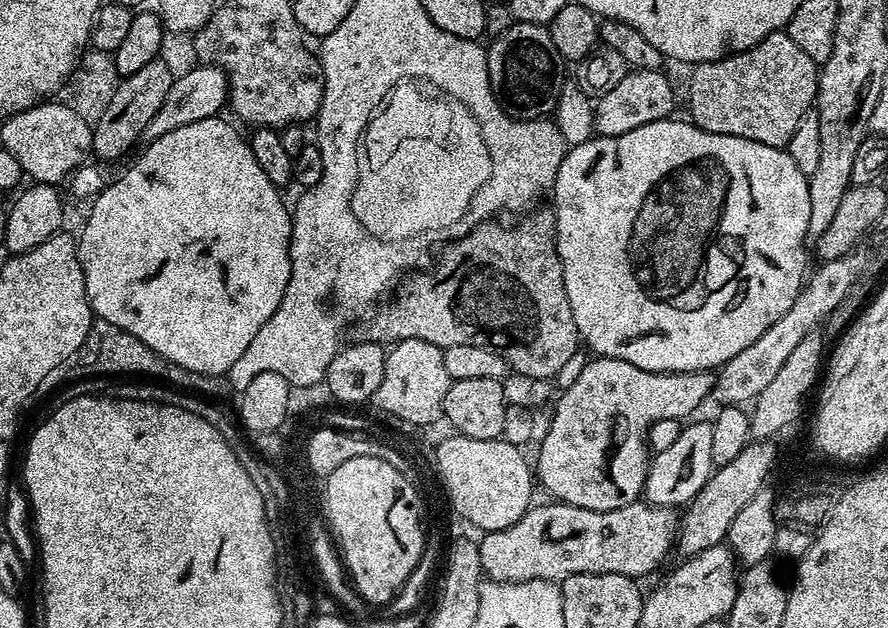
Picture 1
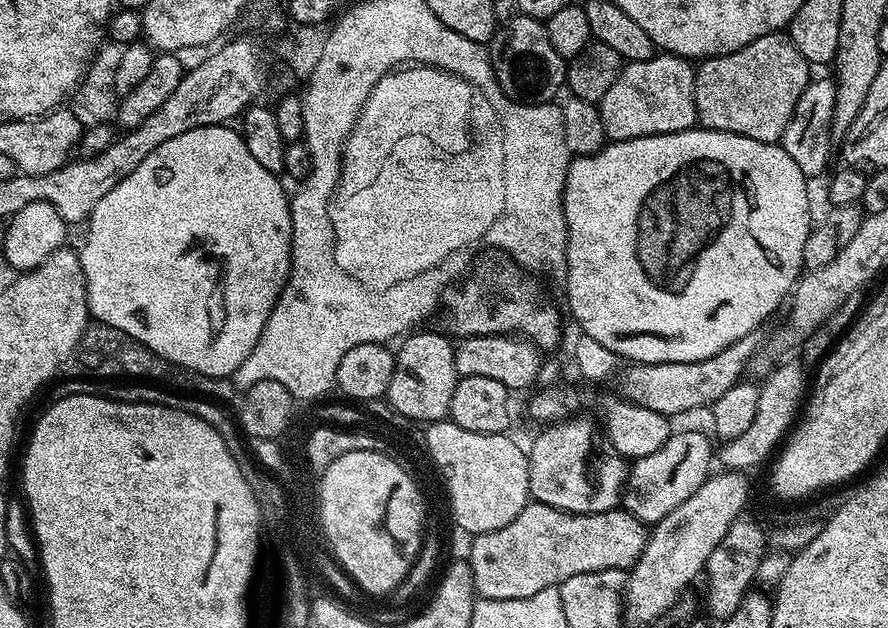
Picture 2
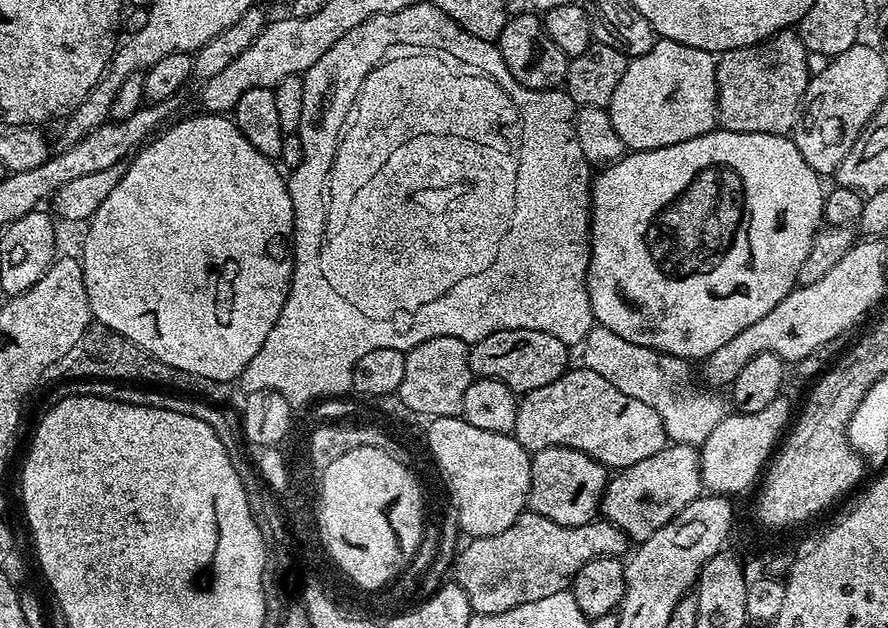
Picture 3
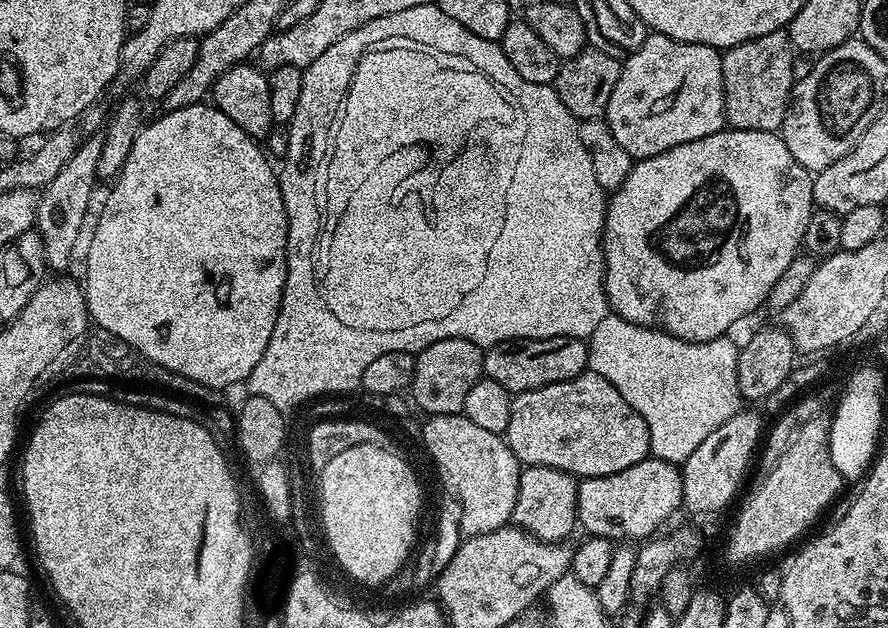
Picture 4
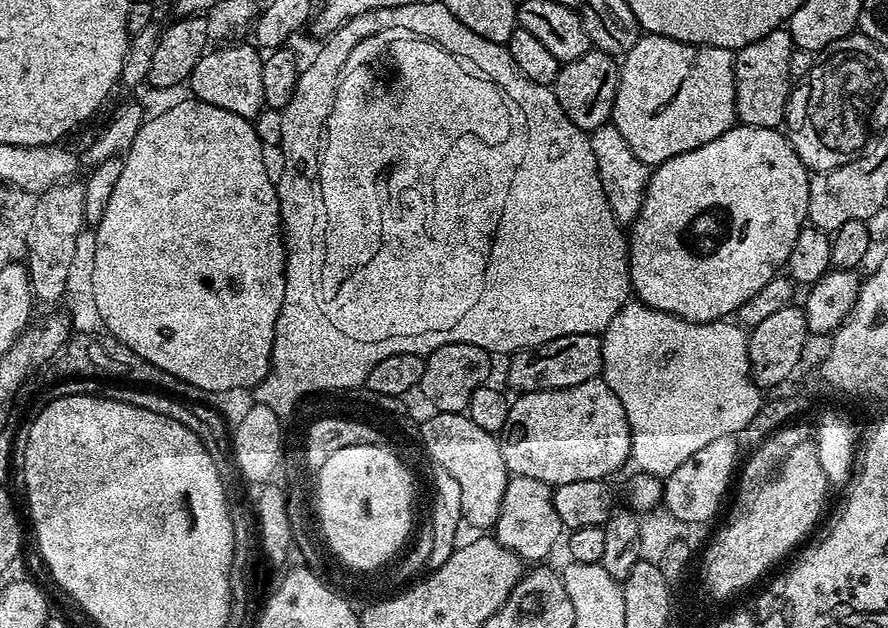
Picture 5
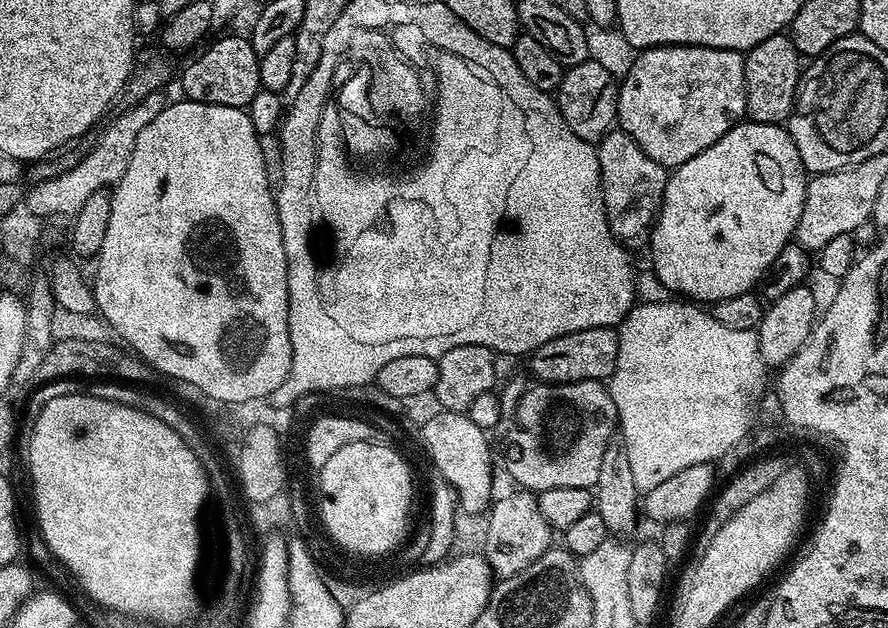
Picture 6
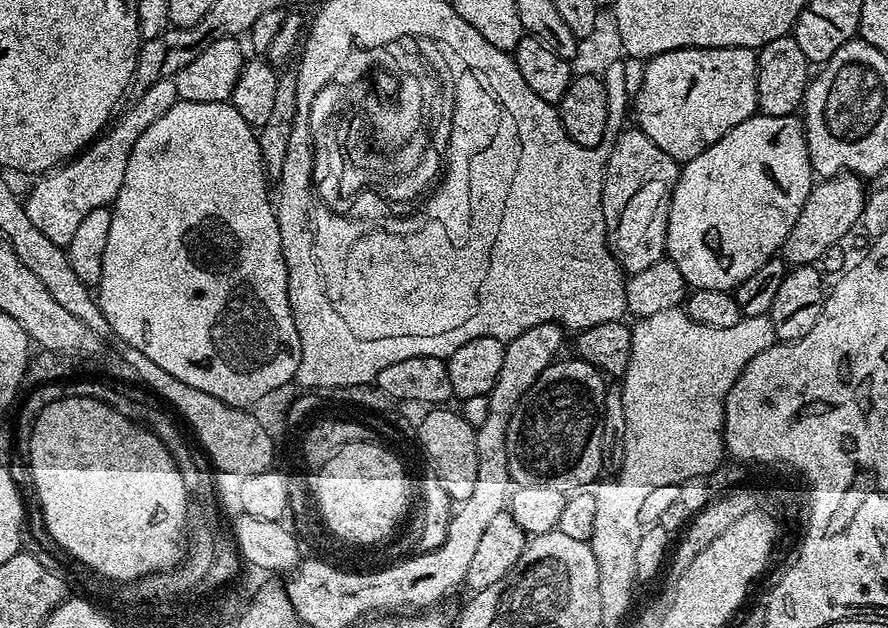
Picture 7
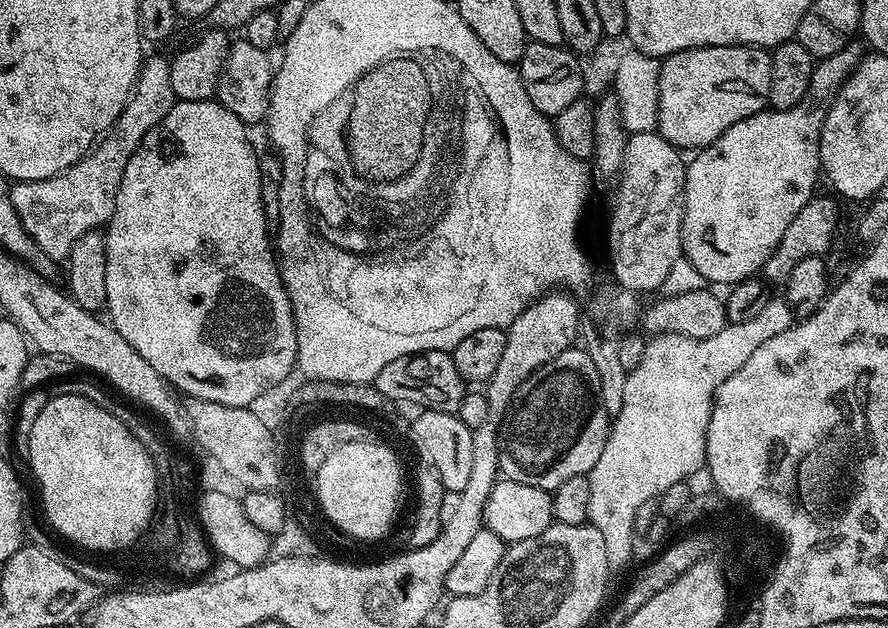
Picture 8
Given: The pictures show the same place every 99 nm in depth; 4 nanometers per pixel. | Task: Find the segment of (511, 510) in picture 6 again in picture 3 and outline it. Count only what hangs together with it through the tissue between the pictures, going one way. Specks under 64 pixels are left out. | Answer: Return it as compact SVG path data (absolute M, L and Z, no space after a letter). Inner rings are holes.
M547 448L531 453L532 477L527 507L558 522L558 526L582 526L597 519L600 499L610 476L603 464L573 448Z

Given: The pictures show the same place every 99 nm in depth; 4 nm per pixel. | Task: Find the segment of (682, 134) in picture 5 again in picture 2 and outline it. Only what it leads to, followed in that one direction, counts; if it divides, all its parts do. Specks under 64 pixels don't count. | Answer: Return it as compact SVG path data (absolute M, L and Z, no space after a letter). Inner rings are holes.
M657 54L648 60L633 60L625 63L614 86L610 86L610 90L606 90L606 94L600 99L598 105L602 114L602 126L606 130L608 140L629 140L654 134L685 132L687 128L697 127L696 103L694 102L695 81L696 68L682 56Z

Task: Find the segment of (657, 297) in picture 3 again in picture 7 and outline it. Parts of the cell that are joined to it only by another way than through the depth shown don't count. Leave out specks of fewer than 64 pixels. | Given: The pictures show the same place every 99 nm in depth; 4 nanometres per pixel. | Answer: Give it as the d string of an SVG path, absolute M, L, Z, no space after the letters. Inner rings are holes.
M757 114L752 116L746 122L734 126L730 130L730 134L718 138L718 142L714 142L714 146L702 150L702 154L698 154L698 158L687 161L681 167L680 177L672 191L672 201L668 211L668 225L666 226L666 240L664 242L664 251L667 259L672 260L674 266L678 268L689 289L701 288L702 290L732 292L758 271L764 263L775 257L783 249L786 242L786 234L790 234L794 222L798 222L798 214L802 214L802 206L806 202L808 195L811 194L813 187L814 173L812 163L810 162L810 154L808 153L808 143L804 137L803 119L796 114L790 116L765 116Z

